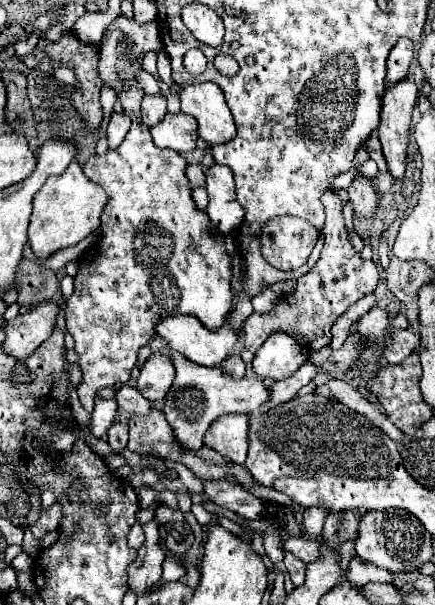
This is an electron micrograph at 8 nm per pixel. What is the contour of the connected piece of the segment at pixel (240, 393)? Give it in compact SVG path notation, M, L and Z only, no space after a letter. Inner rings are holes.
M170 350L170 360L174 364L176 378L174 378L170 393L164 400L164 414L166 414L170 428L174 430L176 442L186 450L202 448L204 432L218 416L230 414L230 412L242 412L246 406L248 406L248 412L256 412L260 404L264 404L270 396L270 390L258 378L248 378L248 382L232 380L232 378L226 378L220 368L216 366L206 368L206 366L194 364L174 350Z

